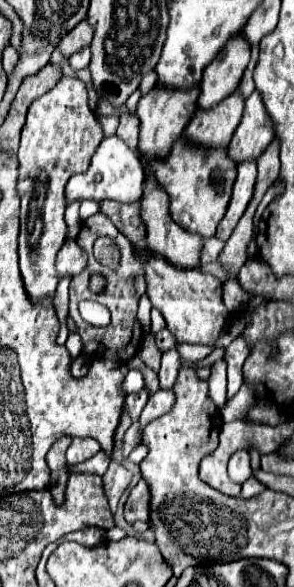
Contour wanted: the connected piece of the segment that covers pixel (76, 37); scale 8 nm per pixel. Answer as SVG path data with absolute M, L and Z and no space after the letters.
M83 21L83 23L79 23L79 27L75 27L71 33L67 33L67 35L61 39L59 49L61 49L61 53L63 53L65 57L71 57L73 53L77 53L77 51L81 51L85 45L89 45L91 39L93 39L93 27L91 27L87 21Z

